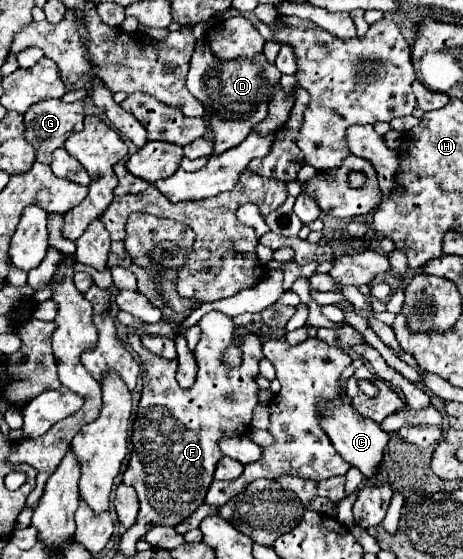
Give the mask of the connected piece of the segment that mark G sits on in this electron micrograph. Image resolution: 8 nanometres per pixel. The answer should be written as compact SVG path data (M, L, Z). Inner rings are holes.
M49 99L33 105L25 113L25 139L37 149L39 163L51 163L51 153L67 141L75 131L83 129L83 101L65 103L61 99Z

